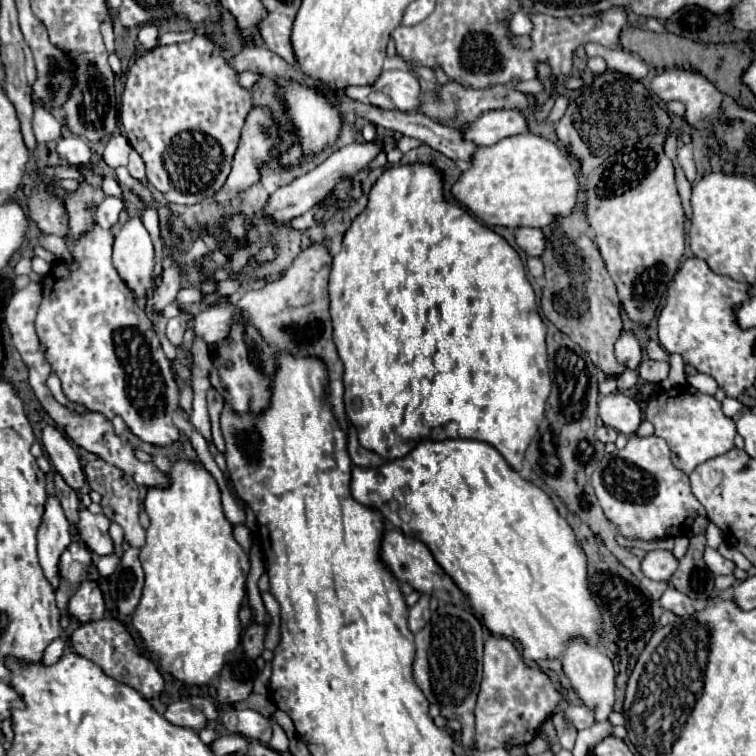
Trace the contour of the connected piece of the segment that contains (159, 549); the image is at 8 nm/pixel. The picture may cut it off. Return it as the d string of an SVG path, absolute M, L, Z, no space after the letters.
M179 460L169 472L169 480L171 486L167 490L149 488L145 498L145 512L151 518L151 526L147 528L147 544L139 554L145 570L145 588L143 600L133 612L133 628L161 670L187 686L207 686L219 676L227 654L235 650L241 640L239 608L245 598L249 556L235 542L231 524L221 508L219 486L201 464Z

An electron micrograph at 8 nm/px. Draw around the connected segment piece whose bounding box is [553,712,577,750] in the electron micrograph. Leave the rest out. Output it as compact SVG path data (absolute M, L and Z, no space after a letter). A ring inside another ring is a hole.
M561 712L553 714L553 724L555 724L555 730L557 730L557 736L559 736L561 746L563 746L565 750L573 750L573 746L575 746L575 736L577 736L575 728L569 726L569 724L563 720L563 714L561 714Z

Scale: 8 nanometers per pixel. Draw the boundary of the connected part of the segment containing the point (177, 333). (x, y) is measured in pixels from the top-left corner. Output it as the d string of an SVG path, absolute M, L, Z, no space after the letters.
M181 310L179 316L175 316L175 318L171 318L171 320L167 322L167 338L169 338L175 346L183 342L183 334L185 334L185 330L187 330L187 322L189 322L193 316L195 316L195 314L191 314L191 312L187 312L187 310Z

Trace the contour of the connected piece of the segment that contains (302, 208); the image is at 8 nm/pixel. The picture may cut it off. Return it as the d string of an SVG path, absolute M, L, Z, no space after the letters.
M363 142L363 144L349 144L337 152L333 152L325 162L321 162L319 166L315 166L311 172L303 174L303 176L297 176L291 184L287 186L281 186L279 190L275 190L269 200L265 202L265 216L275 220L275 222L281 222L281 224L287 224L291 222L293 218L305 214L307 210L311 210L315 204L319 204L333 188L333 184L343 178L343 176L355 176L361 168L365 168L377 154L381 152L381 146L377 142Z

